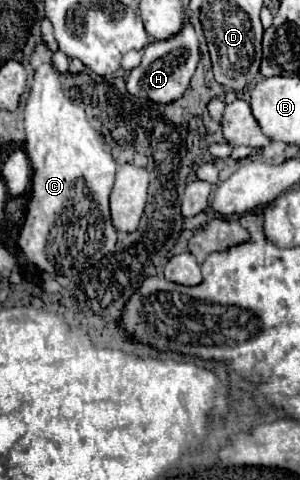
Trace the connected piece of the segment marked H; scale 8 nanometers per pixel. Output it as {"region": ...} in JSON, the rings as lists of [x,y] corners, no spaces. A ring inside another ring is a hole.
{"region":[[[187,22],[183,34],[177,34],[167,42],[151,42],[149,46],[143,48],[143,62],[131,70],[127,78],[127,90],[137,98],[147,98],[153,102],[173,102],[175,98],[181,98],[183,92],[187,90],[189,80],[197,68],[197,62],[199,62],[197,36],[193,32],[193,26]]]}

